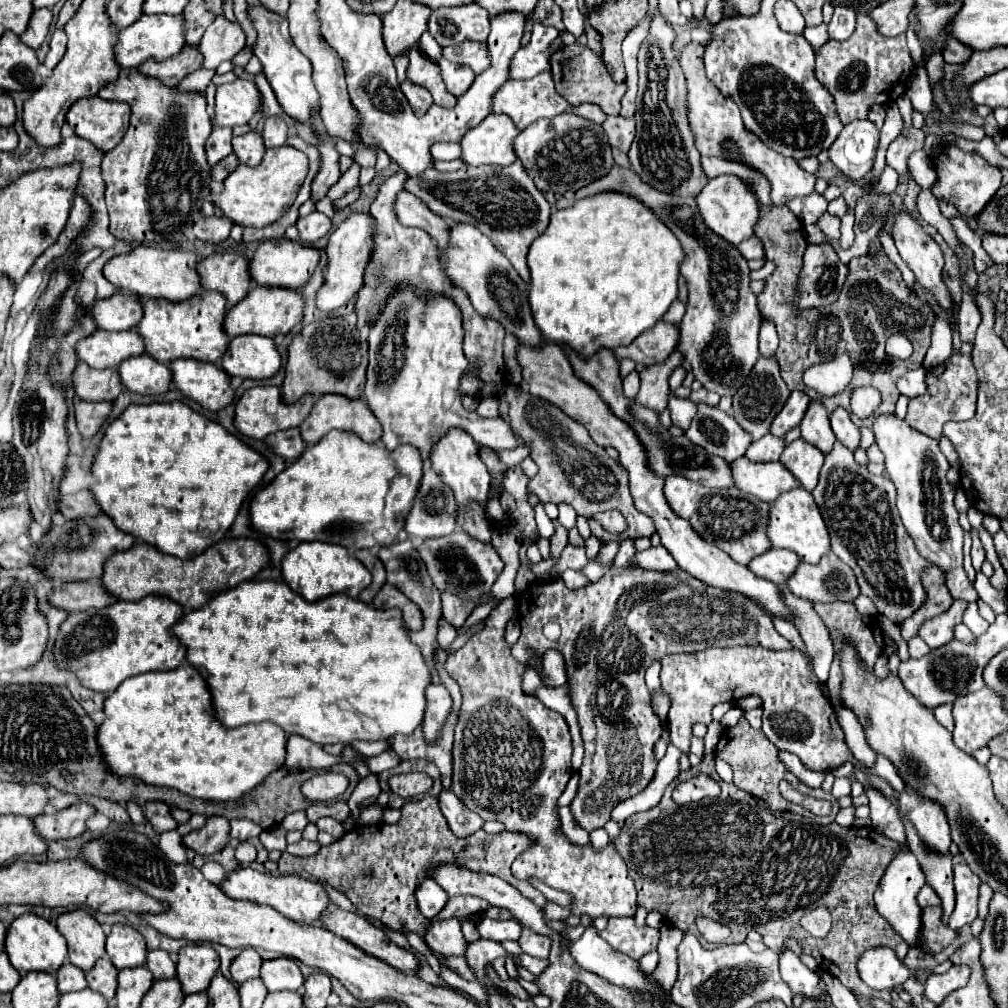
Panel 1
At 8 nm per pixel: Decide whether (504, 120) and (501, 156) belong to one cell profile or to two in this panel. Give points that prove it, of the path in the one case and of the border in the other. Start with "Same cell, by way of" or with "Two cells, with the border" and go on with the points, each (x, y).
Same cell, by way of (496, 146)

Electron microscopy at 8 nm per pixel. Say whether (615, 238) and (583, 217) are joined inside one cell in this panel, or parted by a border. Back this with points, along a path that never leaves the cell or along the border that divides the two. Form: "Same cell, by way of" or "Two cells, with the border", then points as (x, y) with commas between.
Same cell, by way of (599, 229)

